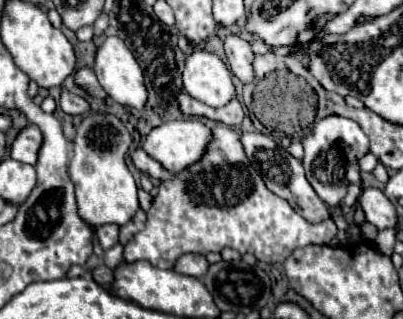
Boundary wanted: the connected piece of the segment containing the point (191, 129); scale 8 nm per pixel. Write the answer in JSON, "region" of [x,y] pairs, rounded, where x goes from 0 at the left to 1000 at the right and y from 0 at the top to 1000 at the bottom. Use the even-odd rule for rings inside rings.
{"region":[[[442,373],[442,379],[402,386],[397,398],[377,404],[367,417],[362,448],[357,448],[352,467],[372,492],[397,505],[417,536],[452,542],[457,530],[467,530],[467,517],[481,517],[486,505],[496,505],[496,492],[506,492],[506,480],[511,480],[521,448],[526,448],[526,404],[521,404],[521,392],[511,392],[496,373]]]}

